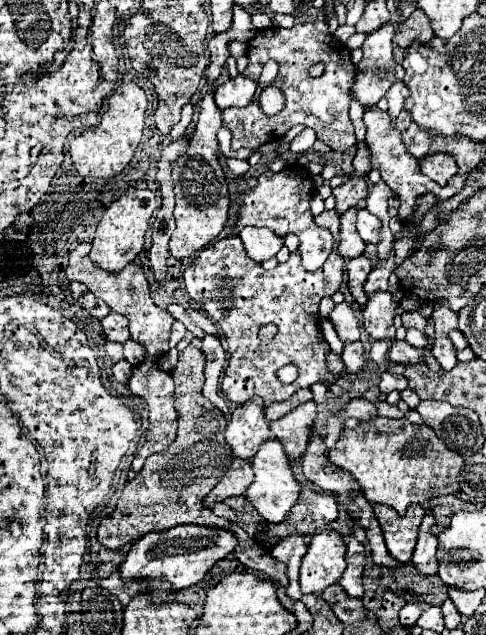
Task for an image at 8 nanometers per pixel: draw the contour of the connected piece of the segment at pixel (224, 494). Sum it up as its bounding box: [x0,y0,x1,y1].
[203,459,253,507]

